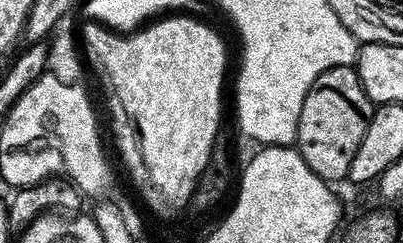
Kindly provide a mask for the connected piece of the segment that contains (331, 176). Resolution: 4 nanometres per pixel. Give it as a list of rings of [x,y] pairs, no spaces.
[[[354,67],[332,68],[322,74],[310,91],[300,117],[296,147],[311,167],[328,183],[344,181],[350,174],[352,161],[367,134],[374,104],[363,89]]]

